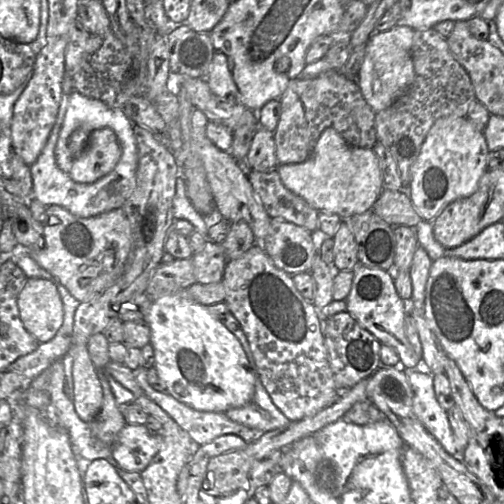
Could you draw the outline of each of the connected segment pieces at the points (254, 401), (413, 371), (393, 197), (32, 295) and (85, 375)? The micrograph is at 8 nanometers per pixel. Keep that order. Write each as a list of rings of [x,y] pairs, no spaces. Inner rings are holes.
[[[258,377],[251,401],[242,407],[229,409],[226,414],[231,420],[262,432],[281,428],[291,422],[273,403]]]
[[[415,367],[404,369],[413,391],[413,411],[425,429],[455,458],[461,458],[455,444],[447,411],[438,403],[434,393],[434,375],[420,372]]]
[[[384,188],[372,210],[391,226],[416,227],[422,220],[406,190]]]
[[[28,279],[18,297],[18,307],[25,329],[40,343],[51,341],[63,324],[63,303],[49,280]]]
[[[87,345],[71,347],[67,354],[74,357],[74,405],[85,422],[91,422],[100,412],[103,389]]]

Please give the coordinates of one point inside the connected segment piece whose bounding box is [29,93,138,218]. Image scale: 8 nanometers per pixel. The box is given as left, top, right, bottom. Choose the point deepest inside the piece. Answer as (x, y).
(51, 186)

